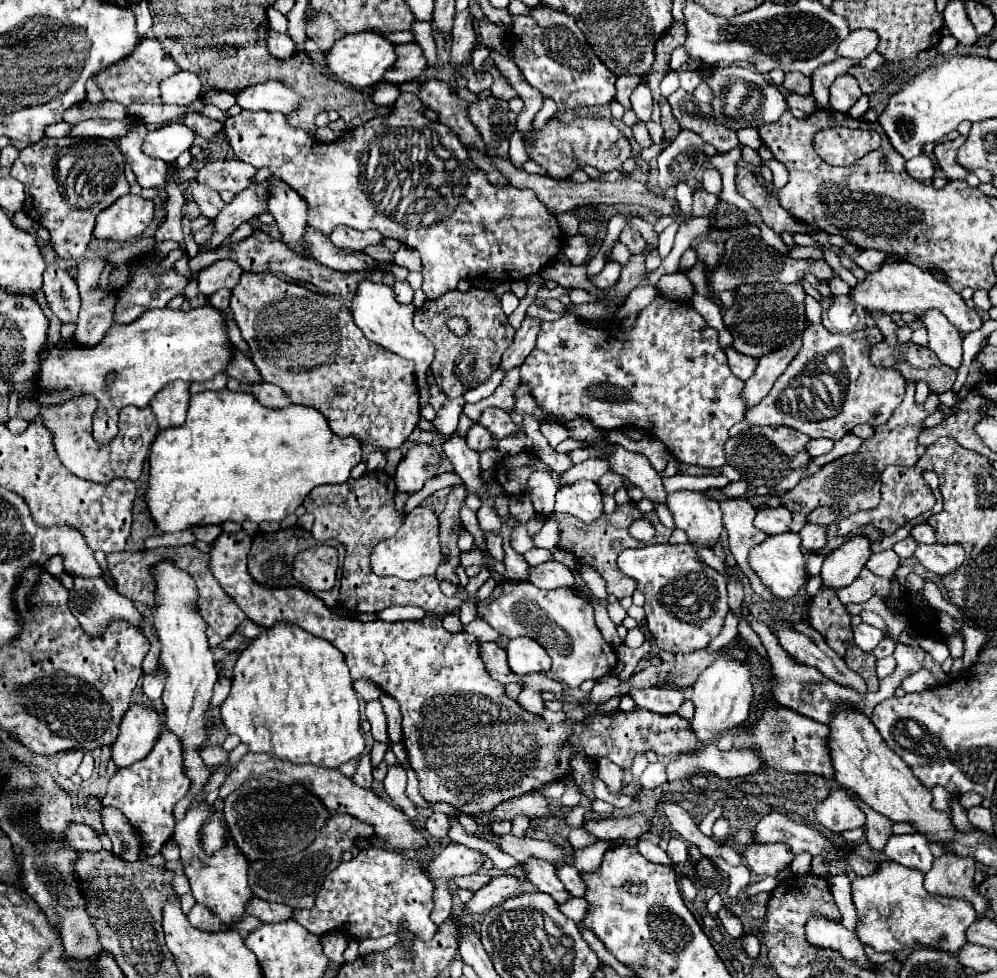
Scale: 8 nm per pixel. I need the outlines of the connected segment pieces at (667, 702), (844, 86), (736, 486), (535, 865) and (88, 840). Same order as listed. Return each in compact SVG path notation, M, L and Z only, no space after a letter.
M630 688L628 694L640 708L652 710L656 714L676 714L676 710L686 700L684 692L674 688L648 688L648 690Z
M842 74L830 86L830 108L844 114L858 102L860 96L862 96L862 92L860 92L856 78L850 74Z
M744 480L730 482L730 484L724 488L726 496L730 496L730 498L740 498L740 496L744 496L744 494L746 494L746 490L748 490L748 484L746 484Z
M532 858L532 862L522 866L522 872L528 882L532 882L540 892L548 892L558 904L568 900L568 892L556 878L556 868L552 862L536 862L536 858Z
M74 824L70 830L68 830L68 838L76 850L80 852L100 852L102 850L102 842L98 840L96 832L86 826L86 824Z

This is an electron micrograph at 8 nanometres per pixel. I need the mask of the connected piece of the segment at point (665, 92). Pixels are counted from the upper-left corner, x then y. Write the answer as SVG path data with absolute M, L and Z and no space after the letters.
M676 72L666 74L666 76L664 76L664 80L662 80L662 84L660 84L660 94L666 98L666 96L670 96L670 92L672 92L672 90L676 90L676 88L678 88Z

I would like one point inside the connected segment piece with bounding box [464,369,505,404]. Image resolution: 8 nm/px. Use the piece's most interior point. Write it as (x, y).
(484, 390)

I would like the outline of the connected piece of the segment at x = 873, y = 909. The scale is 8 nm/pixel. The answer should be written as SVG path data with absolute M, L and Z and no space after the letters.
M882 862L876 874L856 876L852 880L852 900L858 912L856 936L876 952L900 952L906 948L908 952L916 948L958 952L966 944L966 928L978 918L966 900L928 894L922 886L922 874L898 862Z

